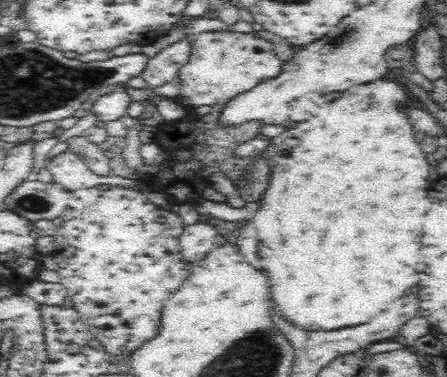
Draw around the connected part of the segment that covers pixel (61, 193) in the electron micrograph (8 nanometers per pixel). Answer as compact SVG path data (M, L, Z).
M26 178L14 186L3 199L3 211L24 217L28 222L55 220L61 209L69 202L71 194L54 182L46 183Z

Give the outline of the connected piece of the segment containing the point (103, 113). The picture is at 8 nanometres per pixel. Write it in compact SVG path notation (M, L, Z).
M114 88L108 94L100 95L100 98L95 98L91 110L99 120L107 124L114 123L121 116L127 115L128 106L134 102L132 95L127 89Z

